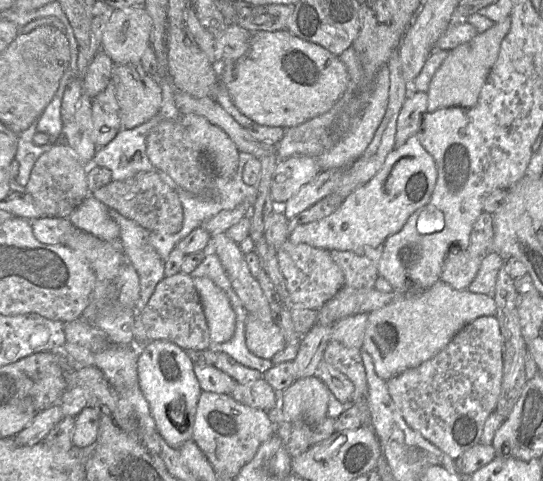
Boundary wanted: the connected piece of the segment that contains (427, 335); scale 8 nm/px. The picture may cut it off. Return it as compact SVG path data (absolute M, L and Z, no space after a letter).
M439 280L423 291L405 293L369 313L362 348L372 357L377 375L387 381L436 356L465 325L478 317L495 315L494 298L467 289L457 290Z

